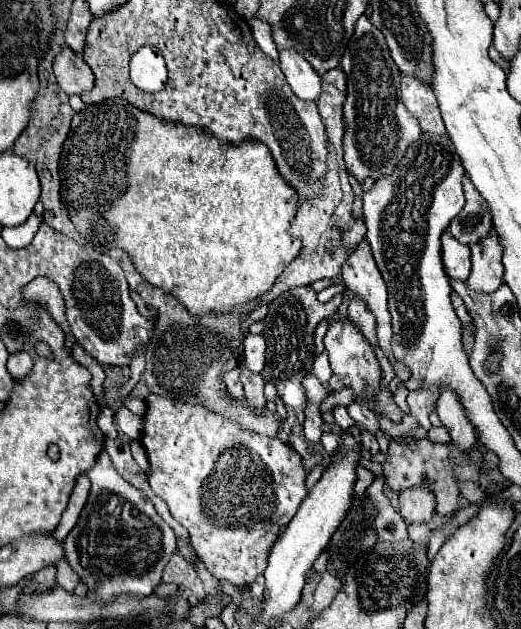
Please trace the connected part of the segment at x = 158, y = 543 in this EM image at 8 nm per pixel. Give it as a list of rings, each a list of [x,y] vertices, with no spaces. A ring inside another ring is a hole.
[[[103,450],[97,464],[87,472],[91,478],[89,500],[77,526],[63,540],[65,560],[81,576],[81,582],[95,592],[97,602],[111,604],[117,594],[149,596],[161,582],[171,554],[177,552],[177,538],[141,490],[121,478]]]

